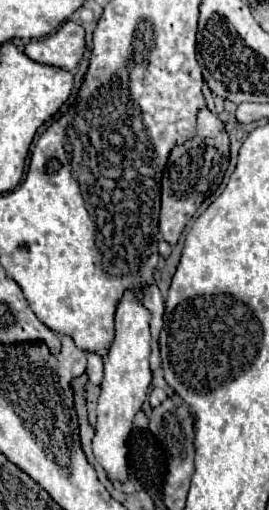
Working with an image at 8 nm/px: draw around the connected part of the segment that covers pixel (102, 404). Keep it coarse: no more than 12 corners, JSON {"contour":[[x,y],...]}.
{"contour":[[116,310],[92,450],[128,482],[126,442],[150,382],[150,312]]}

